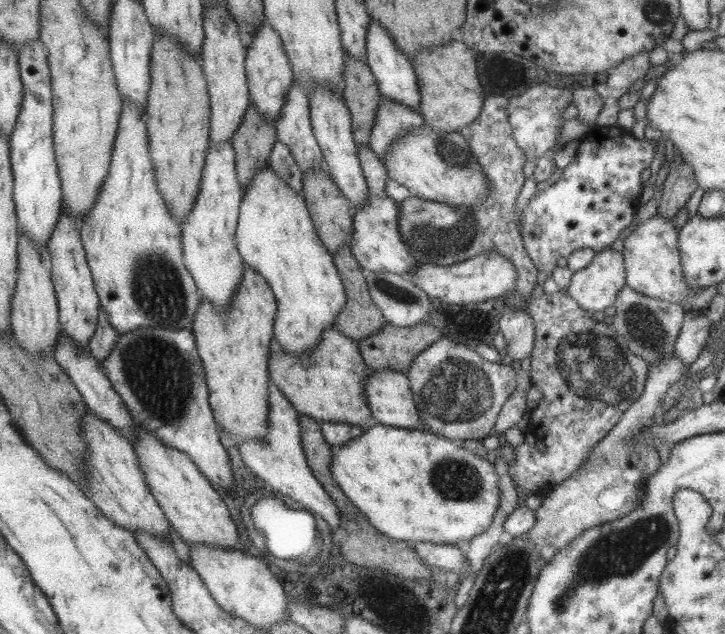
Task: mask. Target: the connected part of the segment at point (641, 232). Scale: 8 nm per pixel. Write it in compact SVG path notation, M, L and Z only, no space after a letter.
M653 215L639 223L622 241L623 267L625 267L626 286L643 296L659 299L665 302L675 302L682 307L691 296L696 295L699 287L687 287L681 273L679 249L677 249L678 230L673 227L670 219Z

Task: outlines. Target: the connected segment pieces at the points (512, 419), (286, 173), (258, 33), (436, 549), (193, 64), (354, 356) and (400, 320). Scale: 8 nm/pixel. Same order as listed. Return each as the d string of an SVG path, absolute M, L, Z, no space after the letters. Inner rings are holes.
M530 370L527 372L519 371L518 379L515 382L515 391L503 404L492 429L492 435L500 435L505 430L516 426L526 412L526 392L532 388Z
M275 141L269 154L268 164L273 172L295 193L302 193L302 170L297 166L289 148Z
M261 22L257 26L257 30L251 34L251 38L251 44L246 48L244 60L250 102L253 102L259 114L263 114L263 118L269 118L271 124L274 124L275 118L279 116L279 110L283 106L285 92L289 90L289 86L294 80L293 72L278 34L268 23Z
M419 542L411 544L411 547L417 553L419 559L430 568L436 567L447 570L447 572L455 572L458 578L461 578L453 603L457 609L463 606L463 603L467 601L469 589L476 577L469 569L471 563L468 563L467 559L465 559L465 553L451 544Z
M153 32L154 40L149 53L149 83L145 98L145 116L147 140L149 140L149 156L153 162L155 185L165 208L179 222L189 214L201 183L201 168L205 160L205 152L209 148L210 110L206 80L201 68L200 58L191 57L182 47L170 40L170 36Z
M329 326L321 332L321 342L313 346L305 356L291 356L275 345L271 336L267 373L269 382L282 392L298 414L315 421L346 423L365 430L373 425L370 410L364 400L365 378L368 366L363 362L354 339Z
M362 269L362 274L373 304L387 323L405 327L431 320L430 298L405 276L365 269Z

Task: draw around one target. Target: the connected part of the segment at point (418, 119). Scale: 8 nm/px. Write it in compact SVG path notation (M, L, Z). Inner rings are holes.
M382 97L377 104L373 118L373 126L369 130L369 148L383 160L387 148L393 144L393 138L399 138L401 134L407 134L409 130L418 128L423 124L423 117L415 109L409 106L389 102Z

